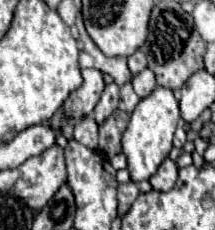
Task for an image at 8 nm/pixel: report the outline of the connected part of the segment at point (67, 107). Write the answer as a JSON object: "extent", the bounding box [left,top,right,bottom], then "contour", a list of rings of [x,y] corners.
{"extent":[63,68,105,120],"contour":[[[83,68],[81,76],[83,76],[83,84],[75,92],[71,92],[71,96],[63,104],[65,116],[77,118],[77,120],[95,110],[95,106],[99,102],[99,96],[105,90],[103,74],[99,70]]]}

